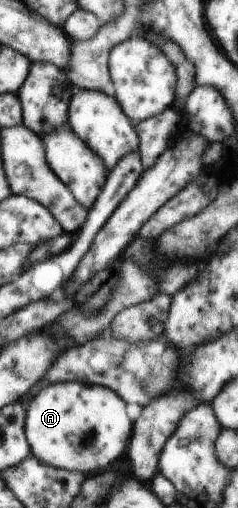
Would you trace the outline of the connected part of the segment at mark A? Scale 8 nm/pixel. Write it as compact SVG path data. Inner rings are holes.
M79 382L45 386L25 410L24 432L32 455L45 465L85 476L102 473L123 456L134 424L127 415L126 403L113 390Z

